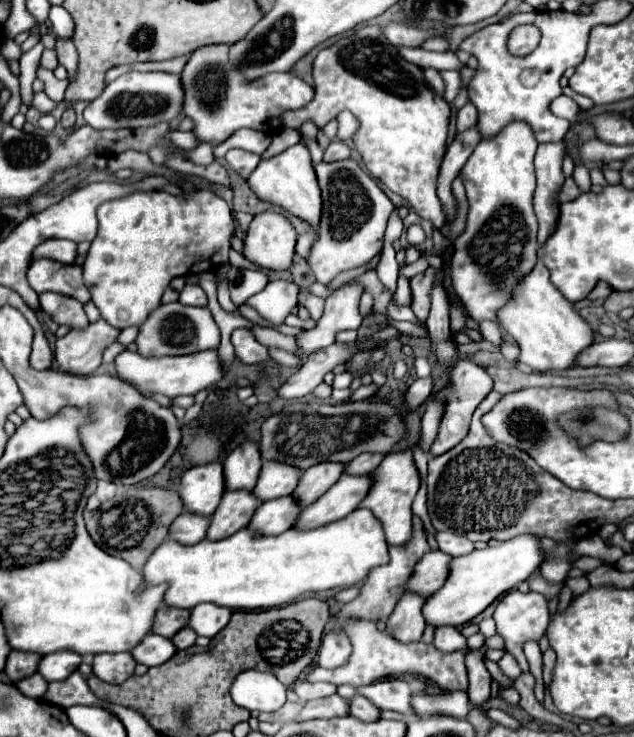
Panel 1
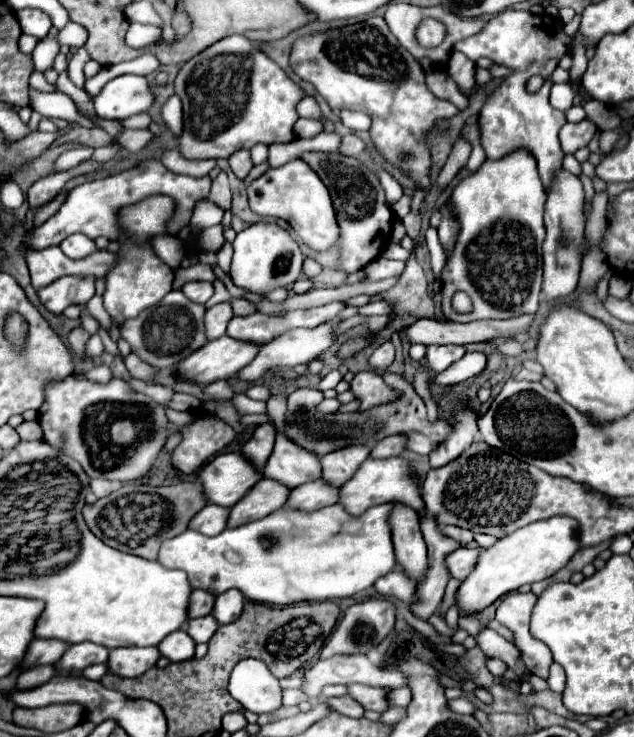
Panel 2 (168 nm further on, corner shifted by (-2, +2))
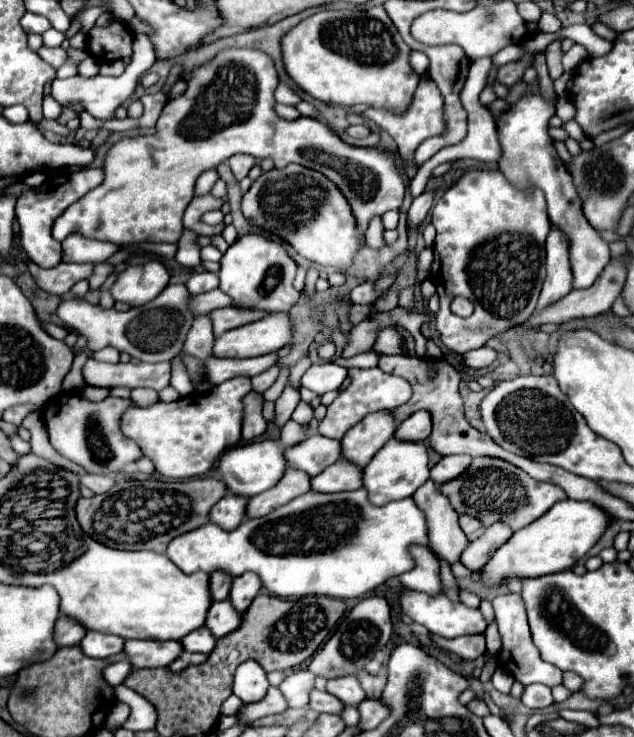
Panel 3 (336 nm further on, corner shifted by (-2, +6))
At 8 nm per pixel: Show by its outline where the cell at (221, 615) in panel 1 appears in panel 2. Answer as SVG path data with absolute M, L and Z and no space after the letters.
M228 590L216 598L212 616L220 624L230 624L240 616L244 602L246 602L246 598L244 598L244 594L240 594L240 590Z

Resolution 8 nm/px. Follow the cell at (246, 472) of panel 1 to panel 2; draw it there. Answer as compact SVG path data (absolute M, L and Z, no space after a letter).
M268 420L256 428L254 436L242 448L242 454L246 454L250 458L250 462L256 462L256 466L262 468L266 464L268 456L272 454L274 438L276 438L276 428L274 428L272 420Z

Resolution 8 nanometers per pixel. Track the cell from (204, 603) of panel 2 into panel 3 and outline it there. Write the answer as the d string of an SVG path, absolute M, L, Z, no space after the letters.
M218 572L210 574L210 596L212 596L212 602L226 600L230 584L232 584L232 578L228 578L228 574L218 574Z

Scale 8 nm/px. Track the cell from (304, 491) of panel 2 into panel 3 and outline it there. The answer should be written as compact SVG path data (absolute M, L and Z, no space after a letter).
M338 460L312 478L312 490L322 494L358 490L360 486L362 486L362 468L350 464L348 460Z

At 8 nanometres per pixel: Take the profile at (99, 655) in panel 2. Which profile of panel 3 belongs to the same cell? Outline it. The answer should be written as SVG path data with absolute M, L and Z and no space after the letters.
M88 632L80 642L80 648L86 656L100 660L120 654L122 646L124 646L124 638L112 634L100 634L100 632Z

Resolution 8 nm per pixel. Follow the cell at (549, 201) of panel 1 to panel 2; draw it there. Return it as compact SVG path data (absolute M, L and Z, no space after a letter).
M558 170L556 180L552 182L552 190L548 192L546 212L546 240L544 240L544 300L564 298L574 292L578 286L580 266L582 266L582 246L584 246L584 192L578 176L568 170Z

